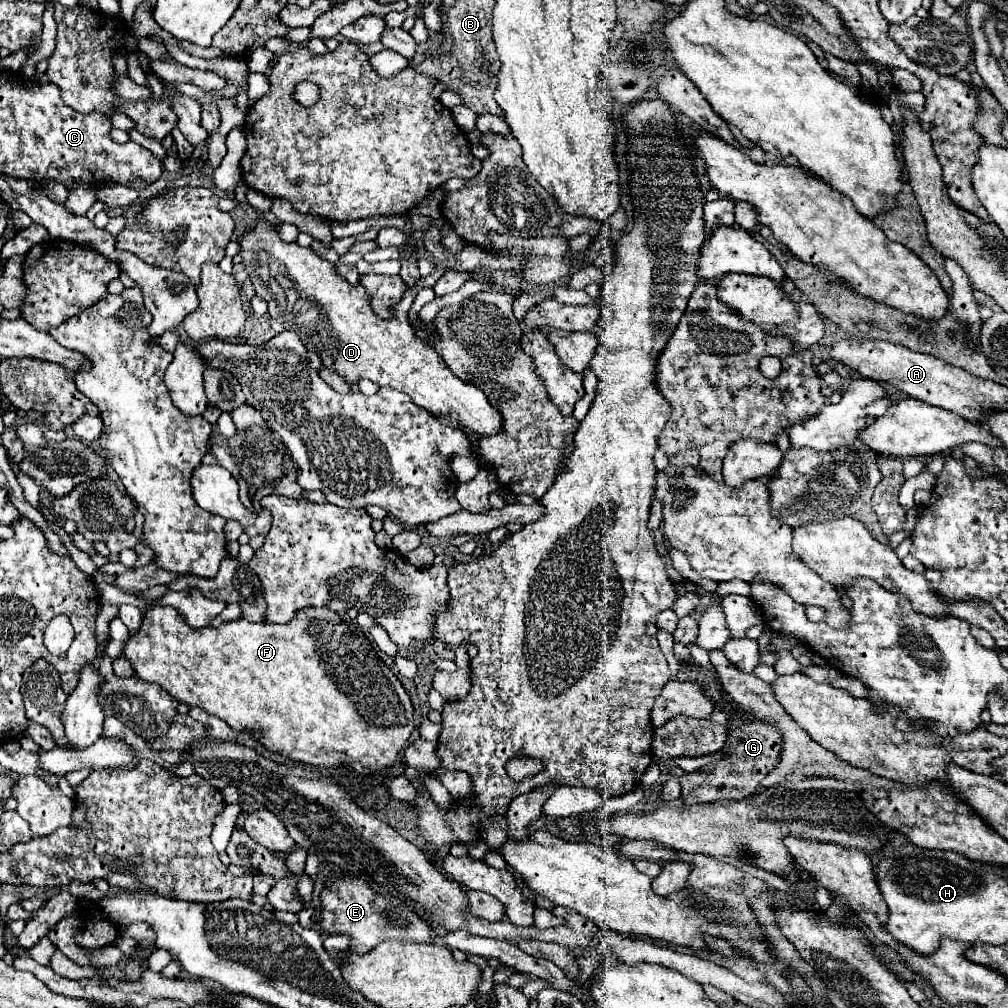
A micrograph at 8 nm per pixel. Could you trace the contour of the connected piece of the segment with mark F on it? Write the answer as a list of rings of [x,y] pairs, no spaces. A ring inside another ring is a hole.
[[[149,605],[147,611],[143,613],[141,619],[141,627],[129,635],[129,639],[123,643],[123,653],[121,653],[133,667],[135,677],[145,679],[145,683],[157,683],[161,685],[161,689],[165,689],[169,695],[173,695],[177,701],[183,701],[187,705],[197,705],[203,707],[205,711],[209,711],[211,715],[217,715],[219,719],[223,719],[233,731],[245,731],[251,729],[255,737],[259,737],[259,741],[275,751],[275,753],[283,753],[287,757],[291,757],[293,761],[303,761],[309,763],[313,767],[337,767],[337,765],[347,765],[357,773],[375,773],[379,769],[385,769],[389,765],[395,763],[399,749],[405,745],[405,741],[409,739],[409,735],[415,729],[413,723],[413,705],[411,699],[407,695],[407,691],[403,689],[403,685],[399,683],[399,679],[391,673],[391,669],[381,661],[381,657],[377,655],[375,645],[371,645],[371,641],[359,631],[357,625],[353,625],[343,613],[335,613],[329,611],[327,607],[305,607],[305,611],[297,611],[297,615],[285,623],[285,625],[273,625],[273,623],[253,623],[253,621],[245,621],[243,617],[235,619],[235,621],[227,621],[221,623],[217,627],[207,625],[201,629],[193,629],[183,621],[183,615],[169,607],[169,605]]]

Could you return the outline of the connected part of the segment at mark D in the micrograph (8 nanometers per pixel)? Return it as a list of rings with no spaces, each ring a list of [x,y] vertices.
[[[263,217],[253,221],[251,229],[243,233],[239,255],[243,257],[245,271],[249,273],[249,281],[253,283],[257,295],[267,301],[269,315],[277,321],[281,315],[285,329],[295,331],[307,349],[317,351],[325,367],[335,369],[351,383],[357,383],[359,379],[371,379],[379,387],[403,391],[419,407],[427,409],[433,415],[451,415],[465,429],[471,429],[479,435],[495,435],[501,429],[499,411],[489,405],[487,395],[481,389],[465,385],[445,367],[433,347],[415,337],[413,325],[407,319],[407,311],[413,305],[417,293],[424,287],[432,288],[445,273],[445,269],[467,269],[481,273],[489,273],[495,269],[517,271],[521,263],[517,259],[491,257],[477,245],[465,245],[459,261],[447,263],[447,255],[439,245],[439,229],[435,227],[431,227],[423,235],[423,245],[435,257],[437,269],[427,278],[420,278],[414,287],[404,293],[399,305],[395,307],[395,319],[391,321],[381,321],[373,313],[369,295],[363,285],[349,285],[335,271],[335,265],[321,259],[319,253],[311,247],[283,241],[277,227]]]

